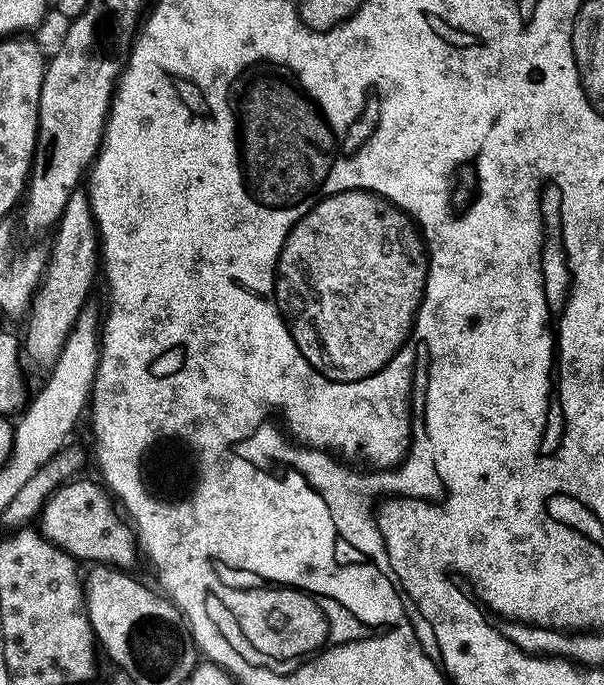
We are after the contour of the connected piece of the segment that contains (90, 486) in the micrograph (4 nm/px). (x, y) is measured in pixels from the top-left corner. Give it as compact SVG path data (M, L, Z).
M73 478L60 485L47 500L40 510L38 517L38 531L42 533L54 546L63 552L69 552L78 562L92 560L96 564L107 564L121 570L131 569L131 564L138 560L138 545L135 531L127 519L122 515L115 499L110 495L103 483L92 480Z

